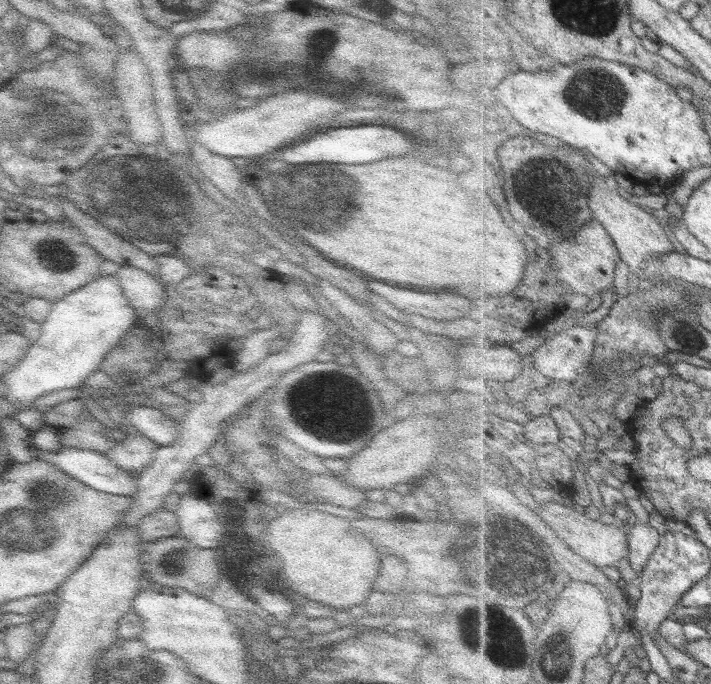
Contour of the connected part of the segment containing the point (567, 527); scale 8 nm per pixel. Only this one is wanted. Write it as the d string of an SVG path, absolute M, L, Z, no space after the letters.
M562 503L541 504L540 516L552 524L554 530L560 532L560 536L576 548L576 554L580 554L582 558L588 559L596 566L615 566L618 567L619 562L627 559L630 555L630 534L631 525L616 526L616 524L604 524L604 522L590 520L586 514L576 512L574 508L567 508Z

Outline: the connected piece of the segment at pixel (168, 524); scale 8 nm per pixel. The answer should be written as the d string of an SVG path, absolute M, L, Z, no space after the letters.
M164 508L148 514L140 523L140 540L152 544L160 538L169 538L179 534L179 519L176 512Z

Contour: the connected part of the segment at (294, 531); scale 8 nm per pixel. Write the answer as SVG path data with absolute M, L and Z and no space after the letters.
M286 510L267 527L266 540L282 560L298 595L334 608L362 604L380 572L380 554L374 544L348 520L322 510Z

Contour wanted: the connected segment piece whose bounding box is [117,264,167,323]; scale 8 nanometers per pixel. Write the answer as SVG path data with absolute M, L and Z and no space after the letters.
M121 266L117 272L121 287L129 303L137 312L140 322L155 310L163 311L167 301L165 286L145 270Z

